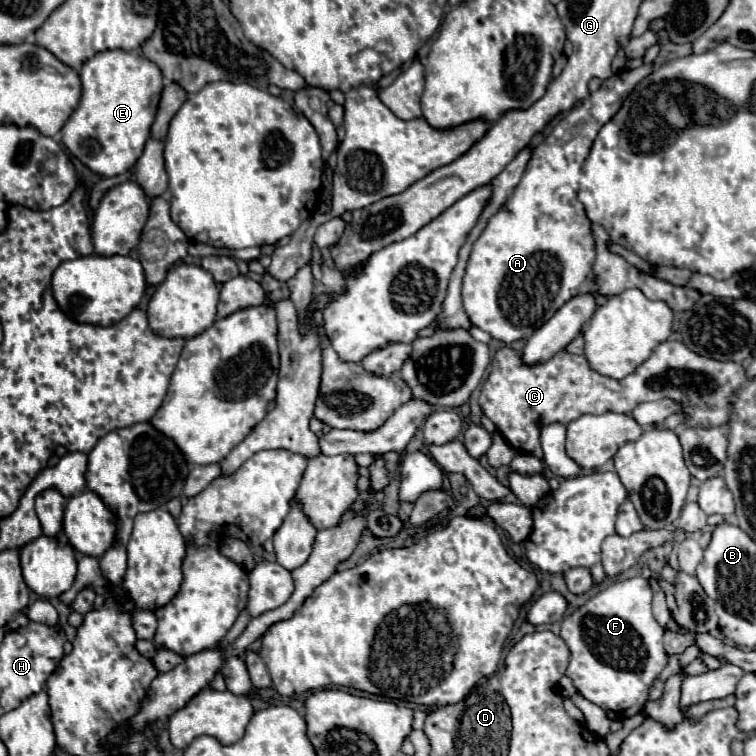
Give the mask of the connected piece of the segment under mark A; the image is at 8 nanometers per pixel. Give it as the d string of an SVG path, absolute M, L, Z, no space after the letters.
M651 62L607 78L597 92L591 92L589 98L561 116L559 124L535 148L521 182L473 244L463 276L463 308L473 326L511 344L529 338L569 298L579 294L579 286L591 274L595 262L591 220L575 196L581 164L601 126L619 112L625 96L653 68Z

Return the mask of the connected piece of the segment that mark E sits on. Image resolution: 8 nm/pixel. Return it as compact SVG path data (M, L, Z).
M105 50L89 58L79 76L83 94L77 110L61 128L61 142L93 172L101 176L119 176L131 170L143 154L159 106L163 74L151 60L137 52Z

